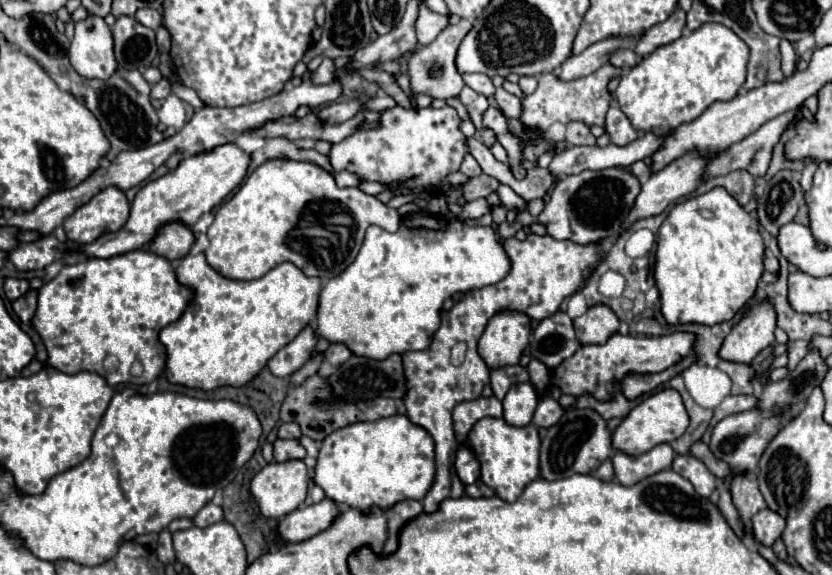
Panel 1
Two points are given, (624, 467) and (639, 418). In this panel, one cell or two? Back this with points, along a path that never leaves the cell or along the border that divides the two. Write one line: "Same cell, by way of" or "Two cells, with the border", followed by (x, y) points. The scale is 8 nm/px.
Two cells, with the border (614, 451), (624, 452), (629, 456), (640, 456), (659, 444), (670, 443)

